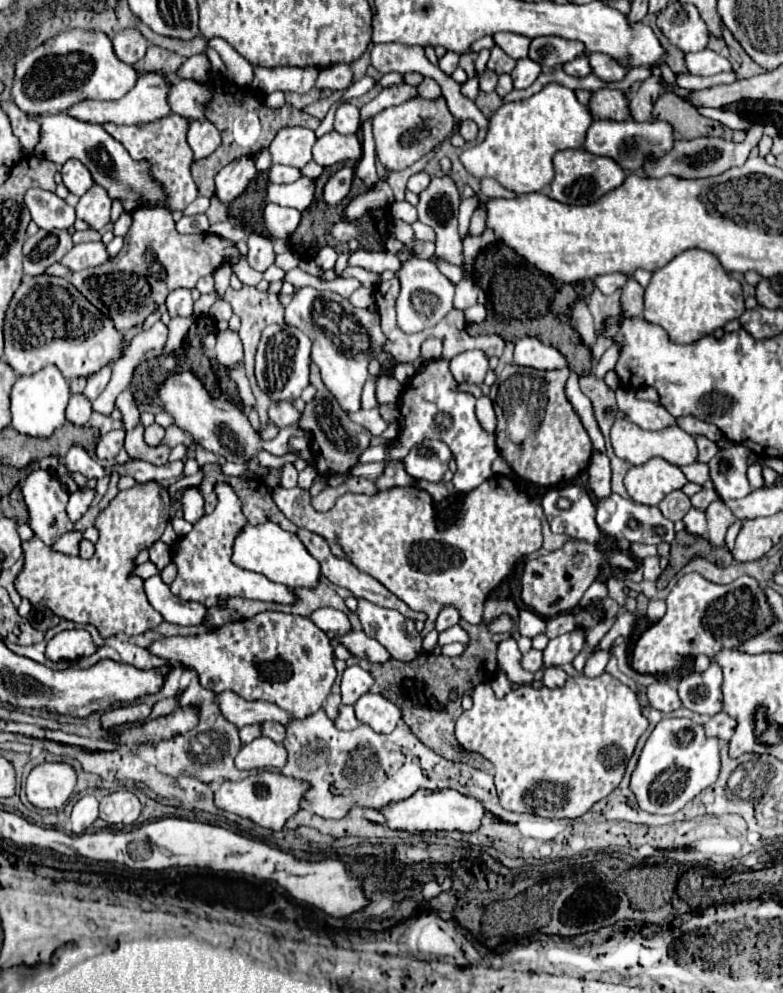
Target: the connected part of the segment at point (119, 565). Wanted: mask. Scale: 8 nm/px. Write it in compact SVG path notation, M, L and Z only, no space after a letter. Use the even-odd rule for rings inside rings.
M136 483L132 489L120 491L95 521L99 539L96 553L90 559L60 555L40 539L22 543L24 567L14 581L16 591L32 605L44 603L62 619L94 625L102 637L112 637L116 633L138 635L156 627L162 621L162 615L146 603L146 595L142 595L142 579L130 577L130 571L134 567L132 557L160 539L162 523L166 527L170 505L172 501L168 493L156 483ZM124 513L128 513L128 525Z

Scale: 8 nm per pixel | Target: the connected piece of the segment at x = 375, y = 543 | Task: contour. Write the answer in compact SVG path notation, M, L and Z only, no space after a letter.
M494 475L484 481L480 487L467 493L462 504L458 521L446 531L438 531L434 525L434 507L432 499L426 491L418 487L396 487L390 491L380 491L376 495L342 495L332 511L318 513L310 505L310 493L302 487L274 489L274 503L278 509L294 521L298 527L308 529L312 533L322 535L328 543L338 543L346 555L352 557L352 563L378 579L388 591L392 591L398 599L402 599L410 609L424 611L427 620L422 637L435 628L438 611L444 605L452 605L460 611L462 619L470 624L483 623L484 601L488 593L500 585L500 581L508 575L512 565L524 555L534 553L542 547L542 507L538 499L528 497L514 479L506 475Z

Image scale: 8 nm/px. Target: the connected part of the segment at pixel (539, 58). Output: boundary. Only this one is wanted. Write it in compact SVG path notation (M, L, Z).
M556 35L536 37L530 43L530 59L534 59L540 65L546 65L546 67L564 65L564 63L580 57L584 51L586 51L584 43L578 43L572 39L562 39Z

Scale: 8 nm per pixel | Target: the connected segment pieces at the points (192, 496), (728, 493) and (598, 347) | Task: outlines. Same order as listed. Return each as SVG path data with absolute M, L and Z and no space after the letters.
M186 487L182 491L182 499L180 499L180 507L184 513L184 519L190 523L196 523L204 513L202 513L202 495L198 493L196 487Z
M732 445L730 449L718 451L708 463L710 467L710 479L716 485L716 493L728 501L728 499L742 499L746 497L752 487L746 479L746 457L750 451L746 447Z
M598 337L598 341L592 345L592 361L598 363L600 357L602 357L602 353L604 353L610 345L612 345L610 339L606 339L606 337Z

